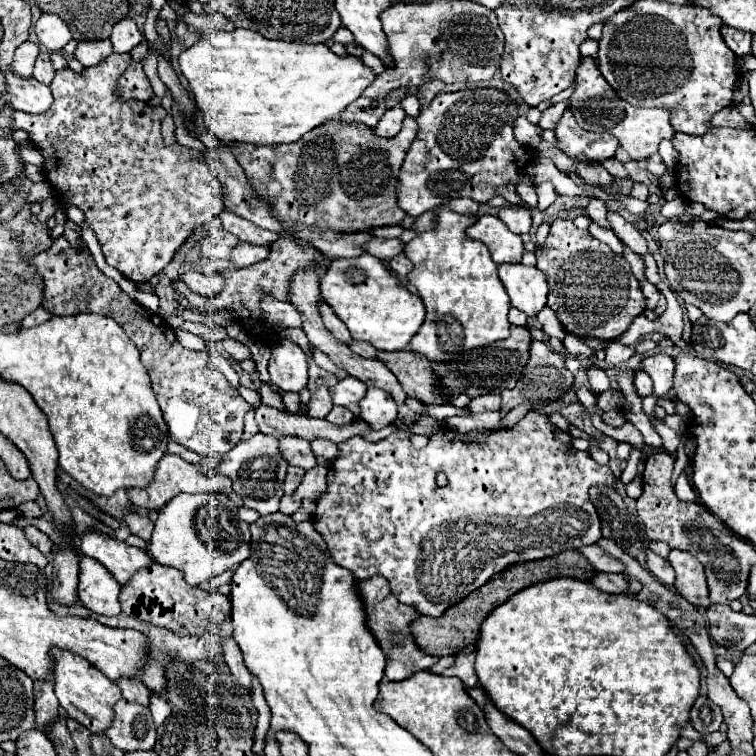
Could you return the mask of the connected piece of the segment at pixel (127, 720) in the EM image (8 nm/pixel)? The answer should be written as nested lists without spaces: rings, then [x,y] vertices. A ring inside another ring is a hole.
[[[118,701],[114,705],[114,723],[106,737],[120,751],[148,751],[156,743],[156,727],[148,707]]]

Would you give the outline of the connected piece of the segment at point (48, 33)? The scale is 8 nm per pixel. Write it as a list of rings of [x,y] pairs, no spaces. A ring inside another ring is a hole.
[[[42,13],[42,17],[36,21],[36,35],[40,45],[44,45],[48,51],[60,51],[72,39],[68,25],[54,13]]]

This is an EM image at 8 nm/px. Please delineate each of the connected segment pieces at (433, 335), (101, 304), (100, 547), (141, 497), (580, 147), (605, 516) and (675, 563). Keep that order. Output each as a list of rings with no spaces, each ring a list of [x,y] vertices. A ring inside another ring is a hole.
[[[444,209],[438,213],[438,225],[432,231],[416,235],[404,249],[404,255],[414,263],[408,281],[418,289],[418,295],[426,305],[426,321],[422,323],[416,337],[410,341],[408,349],[432,363],[448,363],[466,351],[480,349],[510,337],[510,297],[496,273],[496,263],[492,261],[488,247],[482,241],[472,241],[466,237],[466,227],[470,227],[472,223],[474,217]]]
[[[58,237],[52,241],[50,249],[32,255],[30,261],[44,281],[42,307],[48,309],[48,313],[96,313],[112,317],[122,325],[126,335],[136,343],[140,359],[148,369],[172,441],[196,451],[200,457],[208,457],[214,453],[226,453],[242,439],[242,421],[250,405],[210,363],[208,351],[184,349],[176,341],[176,335],[164,317],[158,317],[156,313],[130,299],[114,279],[106,277],[96,267],[94,257],[82,239],[78,247],[72,247],[66,237]]]
[[[96,531],[82,537],[80,549],[88,557],[98,559],[120,585],[126,585],[136,571],[152,563],[152,557],[146,551],[138,547],[130,547],[124,541],[110,539]]]
[[[164,455],[158,469],[156,469],[156,477],[154,477],[154,483],[142,491],[142,489],[130,489],[128,491],[128,497],[132,501],[132,505],[136,507],[144,507],[144,509],[162,509],[176,493],[212,493],[212,491],[220,491],[220,487],[230,487],[230,481],[228,477],[216,473],[216,467],[210,459],[198,463],[198,465],[192,465],[192,463],[186,463],[182,457],[178,455]]]
[[[570,109],[564,111],[558,127],[556,127],[556,137],[558,137],[558,149],[562,149],[568,157],[576,161],[594,161],[600,163],[608,157],[614,155],[618,141],[612,137],[612,133],[590,133],[584,131]]]
[[[590,487],[590,499],[596,505],[602,519],[602,537],[614,539],[616,545],[630,555],[646,555],[650,541],[644,533],[644,525],[628,513],[622,497],[610,487]]]
[[[676,549],[670,551],[668,561],[676,571],[676,591],[682,597],[686,597],[692,605],[700,609],[708,609],[712,601],[710,601],[710,591],[706,583],[706,573],[700,561],[696,561],[692,553],[676,551]]]

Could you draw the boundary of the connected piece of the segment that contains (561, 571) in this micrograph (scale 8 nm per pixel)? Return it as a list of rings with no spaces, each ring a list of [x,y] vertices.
[[[564,551],[558,553],[554,557],[548,559],[538,559],[538,561],[528,561],[528,563],[520,563],[520,565],[512,565],[510,569],[496,573],[486,585],[482,585],[480,589],[476,589],[476,593],[470,593],[464,601],[460,601],[458,605],[452,605],[444,615],[440,617],[426,617],[426,615],[418,615],[412,623],[410,623],[410,631],[414,635],[414,641],[418,645],[418,649],[422,649],[428,655],[456,655],[460,649],[464,649],[466,645],[472,645],[478,641],[478,633],[480,633],[480,623],[484,621],[484,617],[498,605],[502,605],[510,595],[518,593],[520,589],[534,585],[538,581],[546,581],[552,577],[574,577],[580,581],[588,581],[596,571],[590,567],[590,563],[586,561],[586,557],[580,551]]]

